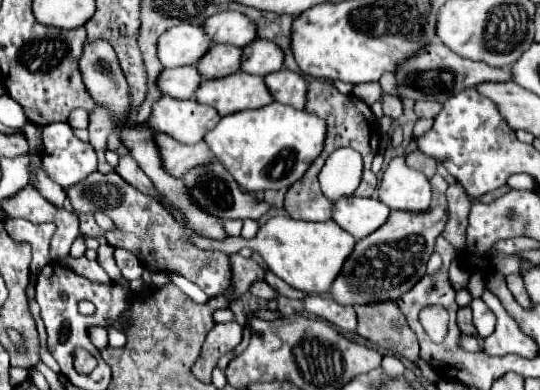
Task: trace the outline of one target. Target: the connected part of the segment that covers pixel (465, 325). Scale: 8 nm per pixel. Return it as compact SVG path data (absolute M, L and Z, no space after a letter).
M463 307L463 309L457 311L457 325L459 325L459 329L463 333L471 333L471 335L477 333L475 331L475 325L471 321L471 307Z

